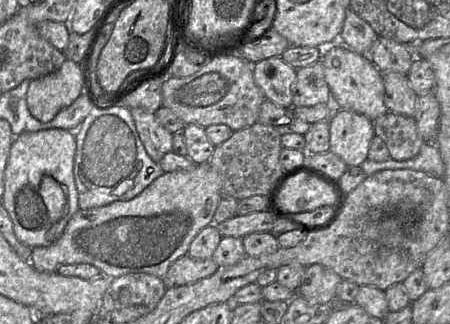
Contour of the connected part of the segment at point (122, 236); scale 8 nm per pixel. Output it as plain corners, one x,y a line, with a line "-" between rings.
209,162
196,164
191,169
164,172
130,200
115,201
88,210
79,209
69,220
63,234
56,242
49,246
32,248
30,263
41,272
53,272
59,266
66,264
89,263
108,278
130,273
147,273
162,278
173,262
187,255
195,236
204,227
213,223
221,192
220,176

